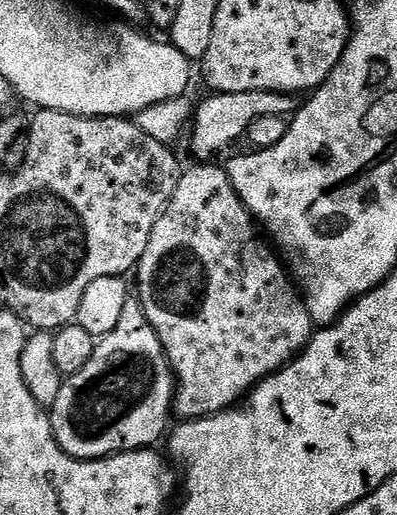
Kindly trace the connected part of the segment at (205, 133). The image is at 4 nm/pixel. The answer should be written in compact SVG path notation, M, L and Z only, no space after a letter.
M260 90L259 92L231 92L230 94L218 94L216 92L208 95L200 103L196 103L191 119L191 129L187 134L187 142L189 138L189 150L194 154L196 161L201 164L208 163L216 154L224 152L228 146L233 146L237 141L245 138L247 128L251 128L251 124L255 124L255 120L259 120L259 116L275 116L278 114L281 118L288 119L297 113L299 102L292 94L280 94L274 90Z

